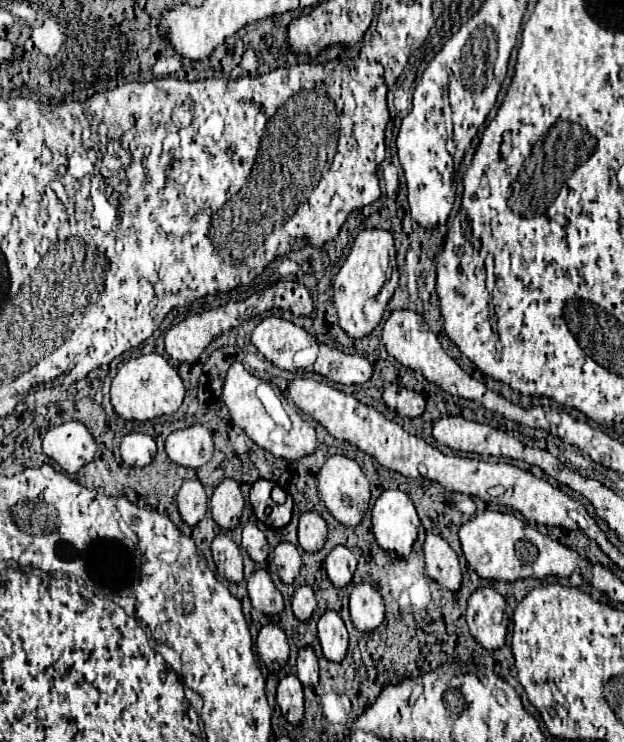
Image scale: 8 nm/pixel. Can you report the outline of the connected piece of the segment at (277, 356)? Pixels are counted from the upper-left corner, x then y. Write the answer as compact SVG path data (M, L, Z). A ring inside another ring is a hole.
M266 317L252 331L252 345L276 367L292 371L292 355L310 345L310 335L280 317Z

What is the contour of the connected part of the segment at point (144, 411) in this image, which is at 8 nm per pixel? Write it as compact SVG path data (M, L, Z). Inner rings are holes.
M158 353L140 355L124 363L116 377L112 379L112 407L114 411L128 421L148 421L160 415L172 415L182 405L186 387L178 371Z

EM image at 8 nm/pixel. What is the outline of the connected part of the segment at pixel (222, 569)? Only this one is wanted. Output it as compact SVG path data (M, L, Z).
M222 533L222 535L218 535L214 539L214 543L212 543L212 557L214 557L214 563L216 563L218 573L222 577L226 577L232 583L240 583L244 579L240 549L226 533Z

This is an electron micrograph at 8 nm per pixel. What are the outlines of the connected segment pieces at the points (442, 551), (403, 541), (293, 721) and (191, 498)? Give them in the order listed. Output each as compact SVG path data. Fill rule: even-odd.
M428 535L424 543L426 569L424 573L448 591L458 591L462 585L462 571L454 549L438 535Z
M384 491L372 509L372 531L378 545L398 557L408 557L416 541L420 519L410 497L402 491Z
M286 675L278 683L276 701L280 705L282 715L290 725L298 725L304 717L304 699L302 699L302 683L294 675Z
M188 479L184 481L184 485L178 491L178 511L180 517L186 521L186 525L194 527L202 521L202 517L206 515L206 507L208 507L208 499L204 493L204 487L198 479Z

